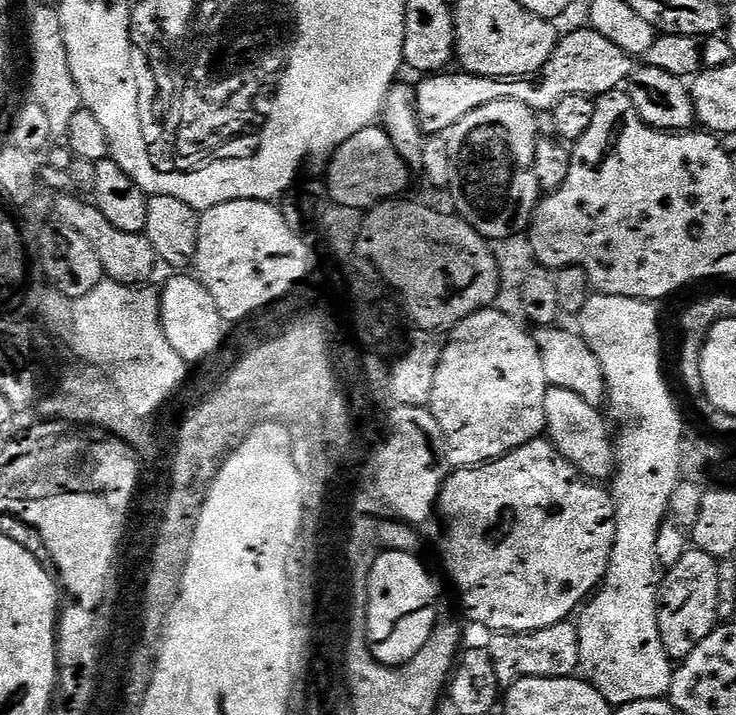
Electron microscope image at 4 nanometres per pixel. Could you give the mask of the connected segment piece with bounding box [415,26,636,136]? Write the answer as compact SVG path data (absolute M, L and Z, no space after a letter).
M591 27L584 28L574 30L565 37L563 35L546 66L533 77L482 76L460 70L456 74L443 72L423 77L423 81L415 85L415 90L419 118L425 131L436 136L447 133L466 113L490 102L514 100L527 105L532 111L548 111L556 108L563 98L574 94L595 98L602 93L617 91L636 67L633 57Z

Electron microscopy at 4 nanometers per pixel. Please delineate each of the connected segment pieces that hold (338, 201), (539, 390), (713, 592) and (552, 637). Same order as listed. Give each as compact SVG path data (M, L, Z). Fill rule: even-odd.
M373 126L358 130L354 138L342 142L337 152L333 152L327 161L328 194L333 205L341 209L371 210L385 202L391 201L408 184L410 169L404 159L394 150L390 138L383 127Z
M481 310L474 315L468 316L461 324L457 324L451 329L452 336L443 345L440 354L440 365L434 376L434 390L430 407L434 418L438 418L438 426L442 426L444 443L446 445L446 460L449 465L456 468L475 468L478 464L487 464L489 460L496 460L499 456L504 456L507 452L513 452L515 448L526 446L532 440L539 440L545 435L548 426L548 415L546 414L546 394L549 390L548 379L546 378L546 366L542 354L536 345L535 335L531 331L524 329L525 325L521 321L495 310Z
M692 546L682 554L676 565L669 567L663 573L660 581L660 598L658 601L658 630L662 634L662 642L666 646L668 655L673 661L685 660L705 638L718 627L720 620L720 603L718 602L718 574L720 573L720 560L704 553L700 548Z
M571 619L534 632L491 633L486 650L495 664L495 673L502 688L507 688L520 677L568 677L581 667L580 635L577 623Z

